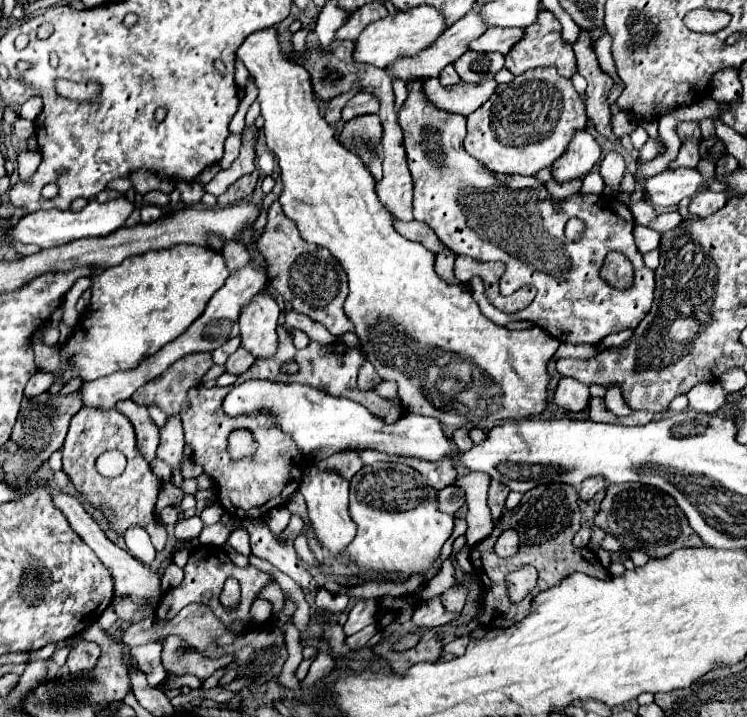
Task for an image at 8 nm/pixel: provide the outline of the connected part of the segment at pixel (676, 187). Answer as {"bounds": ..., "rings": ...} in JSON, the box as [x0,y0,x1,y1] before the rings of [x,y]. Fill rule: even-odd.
{"bounds":[645,168,709,206],"rings":[[[677,168],[677,170],[665,170],[653,178],[647,180],[645,184],[645,198],[655,204],[655,206],[677,206],[683,198],[691,198],[701,192],[701,188],[709,188],[709,180],[697,170],[697,168]]]}

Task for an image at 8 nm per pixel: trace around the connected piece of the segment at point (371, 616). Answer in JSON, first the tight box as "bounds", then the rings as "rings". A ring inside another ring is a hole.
{"bounds":[343,600,377,636],"rings":[[[361,600],[361,602],[357,602],[353,606],[353,610],[349,612],[349,618],[347,618],[345,626],[343,626],[347,636],[359,632],[361,628],[365,628],[365,626],[369,626],[369,624],[373,624],[377,620],[377,614],[375,614],[375,610],[371,610],[371,606],[375,606],[373,600]]]}

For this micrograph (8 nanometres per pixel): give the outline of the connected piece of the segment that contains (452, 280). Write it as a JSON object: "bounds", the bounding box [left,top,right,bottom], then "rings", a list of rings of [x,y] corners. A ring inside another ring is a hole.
{"bounds":[435,249,469,290],"rings":[[[445,249],[441,254],[437,254],[435,272],[437,272],[437,276],[439,276],[441,280],[445,280],[445,282],[449,282],[449,284],[457,284],[457,286],[469,290],[469,284],[459,282],[459,280],[455,278],[455,274],[453,274],[453,266],[451,266],[451,263],[454,263],[455,256],[449,249]]]}

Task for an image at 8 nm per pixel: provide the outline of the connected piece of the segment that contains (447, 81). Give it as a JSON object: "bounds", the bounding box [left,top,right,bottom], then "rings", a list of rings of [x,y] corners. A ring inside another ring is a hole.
{"bounds":[439,64,461,86],"rings":[[[453,64],[445,66],[445,68],[439,72],[439,82],[441,82],[443,86],[451,86],[451,84],[459,84],[459,82],[461,82],[461,78],[459,78],[459,74],[455,72]]]}

